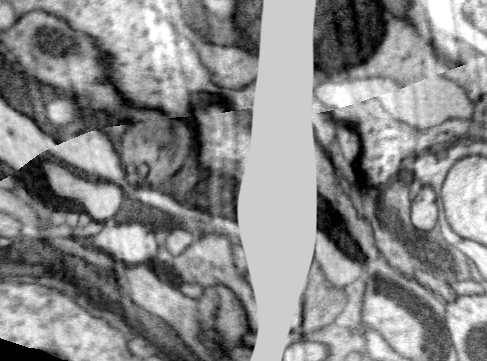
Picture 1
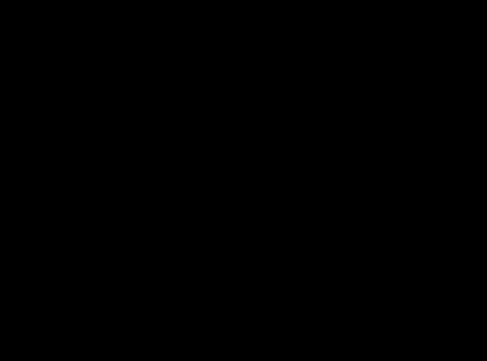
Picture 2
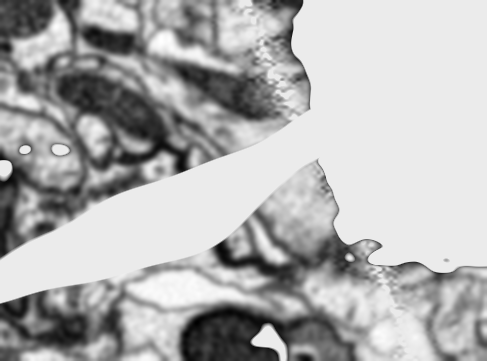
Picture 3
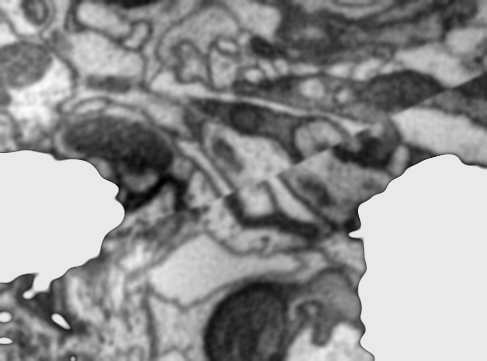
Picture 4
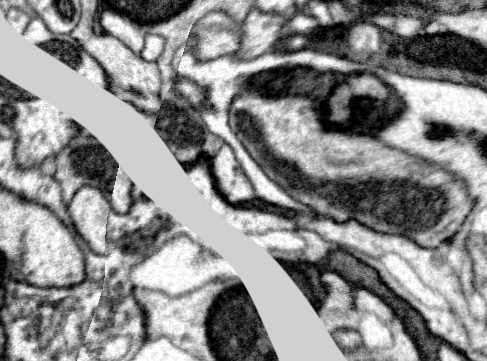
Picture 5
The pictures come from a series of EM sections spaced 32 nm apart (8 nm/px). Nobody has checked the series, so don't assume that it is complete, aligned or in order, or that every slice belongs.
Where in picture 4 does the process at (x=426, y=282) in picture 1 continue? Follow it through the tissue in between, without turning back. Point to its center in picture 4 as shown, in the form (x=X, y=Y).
(x=91, y=106)

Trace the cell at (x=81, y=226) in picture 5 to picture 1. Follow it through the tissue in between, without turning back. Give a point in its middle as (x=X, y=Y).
(x=423, y=213)

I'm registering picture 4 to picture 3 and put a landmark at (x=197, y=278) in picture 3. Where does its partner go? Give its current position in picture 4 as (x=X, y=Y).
(x=216, y=246)

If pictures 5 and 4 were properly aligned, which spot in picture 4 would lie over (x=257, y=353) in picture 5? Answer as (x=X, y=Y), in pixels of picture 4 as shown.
(x=257, y=356)

